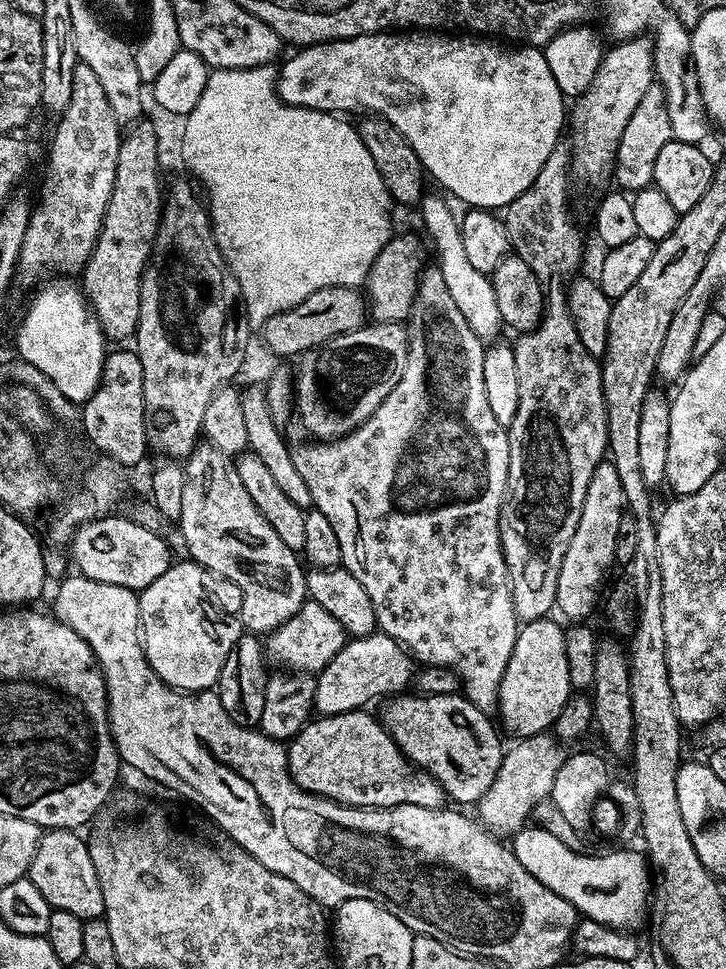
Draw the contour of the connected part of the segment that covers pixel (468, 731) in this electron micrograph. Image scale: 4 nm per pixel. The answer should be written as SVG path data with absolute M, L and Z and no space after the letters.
M396 694L387 701L382 715L382 723L389 735L393 737L400 751L418 768L424 769L441 785L445 797L453 805L479 805L482 794L490 790L498 770L502 766L505 745L500 745L500 736L492 725L492 720L485 709L471 704L463 694L438 694L437 696L421 696L419 694Z

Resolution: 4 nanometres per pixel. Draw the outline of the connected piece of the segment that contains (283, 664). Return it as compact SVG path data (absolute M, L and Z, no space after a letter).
M311 598L282 626L278 626L266 636L266 656L273 665L293 672L319 674L344 649L346 633L342 622L334 618L323 606L318 606Z

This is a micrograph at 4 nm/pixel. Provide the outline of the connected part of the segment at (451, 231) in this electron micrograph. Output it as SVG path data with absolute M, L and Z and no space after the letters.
M425 195L418 211L424 215L424 224L428 227L428 236L432 239L437 254L440 255L438 267L442 278L446 278L446 287L450 290L450 298L454 298L458 310L462 310L462 318L466 318L470 330L474 330L474 334L480 337L482 341L491 341L493 332L502 328L500 317L496 313L495 292L492 289L491 279L470 266L463 245L461 221L457 214L455 216L448 209L447 202L443 200L445 197L440 196Z

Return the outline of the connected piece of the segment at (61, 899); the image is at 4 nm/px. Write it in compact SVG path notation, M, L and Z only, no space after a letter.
M54 828L45 831L40 838L40 845L28 867L27 879L38 886L42 898L52 909L70 910L78 914L82 921L94 920L104 916L104 899L94 862L85 837L67 828Z

